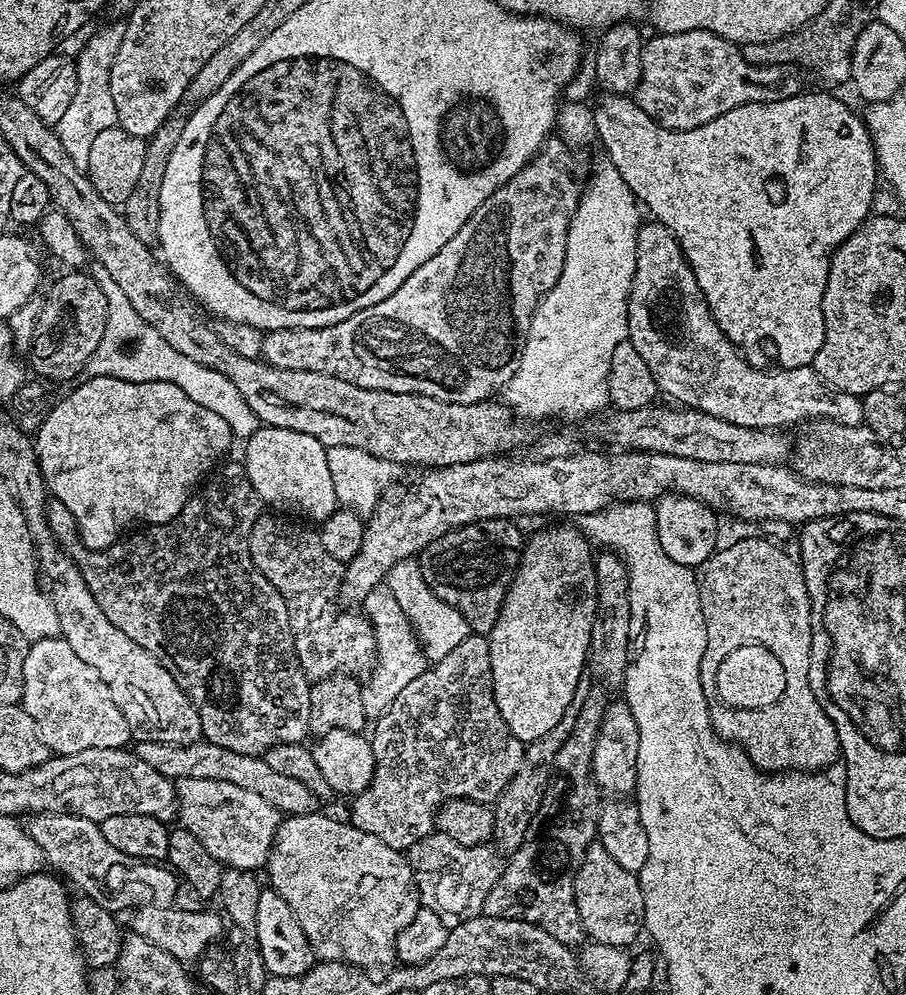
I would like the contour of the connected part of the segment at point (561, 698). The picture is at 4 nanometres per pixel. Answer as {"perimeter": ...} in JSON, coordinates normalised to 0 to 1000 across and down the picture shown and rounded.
{"perimeter":[[[635,526],[609,527],[582,540],[574,557],[574,568],[561,590],[550,625],[540,637],[541,673],[545,702],[554,718],[554,726],[563,730],[563,738],[579,750],[588,748],[598,738],[607,738],[637,703],[640,682],[646,682],[651,637],[658,616],[658,564],[656,551]]]}

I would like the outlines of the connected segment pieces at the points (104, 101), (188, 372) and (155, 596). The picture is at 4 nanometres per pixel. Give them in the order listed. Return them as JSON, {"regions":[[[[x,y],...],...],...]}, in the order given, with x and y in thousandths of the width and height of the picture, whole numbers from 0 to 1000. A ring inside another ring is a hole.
{"regions":[[[[130,22],[125,28],[110,28],[106,36],[102,36],[88,48],[82,57],[84,65],[84,93],[78,101],[73,115],[61,125],[64,139],[73,155],[82,159],[89,171],[96,170],[99,163],[99,151],[104,147],[104,139],[113,135],[113,131],[129,128],[126,97],[121,94],[121,70],[126,66],[126,58],[130,58],[130,46],[135,46],[137,24]]],[[[103,264],[99,276],[108,283],[113,295],[117,295],[119,315],[117,316],[117,332],[113,336],[113,344],[108,344],[108,352],[104,352],[100,362],[97,364],[96,373],[103,378],[125,378],[135,380],[139,384],[188,384],[210,396],[219,408],[227,408],[227,412],[236,412],[254,428],[257,439],[262,443],[272,444],[281,436],[285,423],[280,412],[267,400],[263,388],[249,380],[249,376],[243,376],[241,372],[234,372],[232,368],[223,368],[223,364],[214,364],[205,360],[205,356],[196,356],[174,332],[170,332],[143,308],[143,299],[139,299],[138,293],[132,290],[126,279],[121,279],[119,272],[111,265]]],[[[248,465],[220,493],[208,502],[208,507],[191,523],[182,527],[170,527],[160,530],[158,533],[151,534],[155,535],[151,539],[142,538],[140,541],[134,541],[127,547],[123,547],[120,551],[103,553],[92,550],[88,545],[88,535],[84,532],[84,523],[77,517],[77,513],[73,513],[73,509],[60,501],[53,504],[53,528],[57,536],[61,537],[62,544],[66,546],[67,551],[88,568],[88,576],[93,578],[95,589],[99,589],[99,597],[104,597],[108,609],[113,609],[113,617],[117,617],[117,621],[121,621],[121,625],[126,625],[126,629],[130,629],[130,633],[135,633],[135,637],[139,637],[139,641],[148,641],[148,645],[152,645],[152,649],[161,647],[162,655],[163,643],[172,641],[172,637],[192,637],[192,639],[194,637],[208,637],[208,641],[212,641],[212,643],[226,643],[226,645],[230,643],[247,643],[249,647],[254,645],[254,649],[258,649],[258,655],[269,655],[269,663],[265,663],[265,659],[258,659],[258,687],[260,687],[260,693],[258,693],[258,720],[223,721],[223,718],[219,718],[219,722],[223,726],[224,743],[228,747],[236,750],[249,750],[249,754],[258,754],[263,758],[290,761],[292,755],[301,752],[304,748],[330,748],[337,743],[334,740],[339,741],[341,739],[342,693],[344,692],[344,687],[340,680],[331,683],[331,679],[336,674],[331,671],[331,666],[327,660],[320,621],[313,623],[315,602],[281,571],[281,567],[277,563],[274,542],[277,539],[278,527],[289,515],[287,497],[280,492],[278,485],[274,483],[274,475],[270,474],[268,465],[251,466]],[[318,671],[322,671],[322,687],[305,687],[305,683],[309,683],[309,675],[318,675]]]]}

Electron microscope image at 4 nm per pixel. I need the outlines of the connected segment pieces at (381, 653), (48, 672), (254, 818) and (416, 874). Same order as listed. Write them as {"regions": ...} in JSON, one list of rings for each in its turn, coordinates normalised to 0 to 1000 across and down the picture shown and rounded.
{"regions":[[[[427,586],[418,587],[416,591],[408,593],[408,597],[404,597],[400,604],[400,615],[409,625],[415,642],[415,670],[400,690],[400,710],[407,722],[418,722],[430,710],[430,706],[435,706],[435,702],[444,697],[444,692],[474,670],[475,664],[464,652],[455,626],[448,621],[448,617],[444,617],[444,609],[439,609],[435,597],[430,597]]],[[[66,639],[32,646],[26,666],[24,711],[38,722],[38,730],[57,758],[72,760],[86,758],[86,754],[135,752],[142,747],[140,744],[147,743],[135,714],[130,714],[108,673],[95,669],[95,665],[77,653],[77,645]]],[[[205,782],[193,785],[193,789],[198,827],[210,834],[244,869],[273,876],[283,876],[295,869],[311,818],[300,812],[294,802],[277,794],[267,794],[267,790],[258,790],[258,786],[232,782]]],[[[478,834],[474,840],[462,844],[456,852],[449,853],[448,859],[450,869],[455,871],[455,881],[459,887],[459,896],[464,899],[465,910],[483,919],[494,934],[533,918],[536,898],[545,894],[545,886],[550,886],[554,875],[554,864],[552,866],[553,861],[546,851],[539,848],[510,850],[510,846],[501,846],[501,842],[485,834]]]]}

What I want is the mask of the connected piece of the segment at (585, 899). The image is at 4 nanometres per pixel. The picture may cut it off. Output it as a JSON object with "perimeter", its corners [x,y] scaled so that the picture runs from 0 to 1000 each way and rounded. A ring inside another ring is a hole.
{"perimeter":[[[660,846],[649,849],[640,869],[636,871],[634,903],[642,923],[645,940],[652,948],[692,954],[693,949],[709,941],[711,904],[705,879],[682,870],[682,866],[678,866],[678,862],[673,862]]]}

